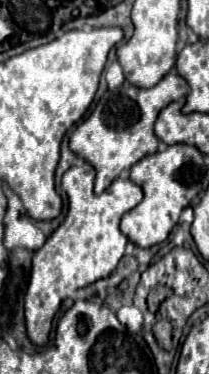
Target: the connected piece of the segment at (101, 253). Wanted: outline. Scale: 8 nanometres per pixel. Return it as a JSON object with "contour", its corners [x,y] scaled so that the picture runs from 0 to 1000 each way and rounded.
{"contour":[[[426,436],[349,441],[292,479],[292,505],[321,516],[330,559],[301,596],[225,634],[215,655],[167,671],[148,746],[120,783],[120,858],[129,896],[167,922],[215,922],[254,874],[254,848],[321,794],[321,783],[416,767],[464,746],[522,741],[569,693],[598,676],[608,634],[569,612],[589,570],[636,559],[675,532],[684,511],[627,479],[550,479],[522,505],[483,521],[445,516],[455,452]]]}

